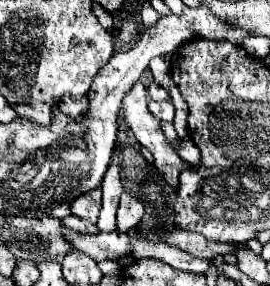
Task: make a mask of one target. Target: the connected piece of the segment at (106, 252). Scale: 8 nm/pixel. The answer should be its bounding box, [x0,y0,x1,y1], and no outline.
[64,225,132,261]

